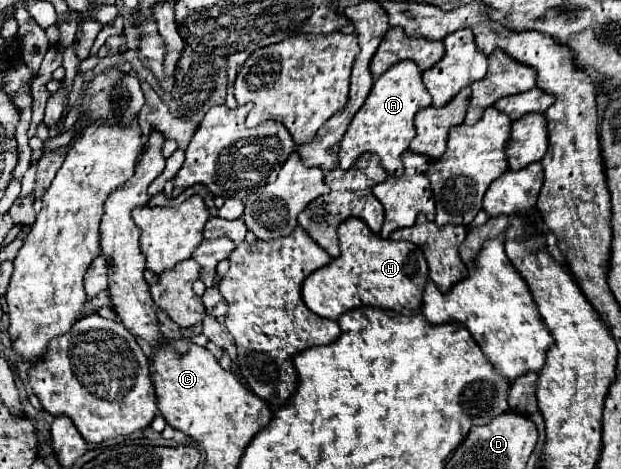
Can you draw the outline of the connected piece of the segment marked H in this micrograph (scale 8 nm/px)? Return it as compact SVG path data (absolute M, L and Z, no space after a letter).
M349 217L339 225L339 245L341 255L313 271L303 283L301 295L313 313L333 321L357 307L391 309L401 315L421 313L421 295L429 279L429 269L419 247L409 241L383 239L357 217Z

